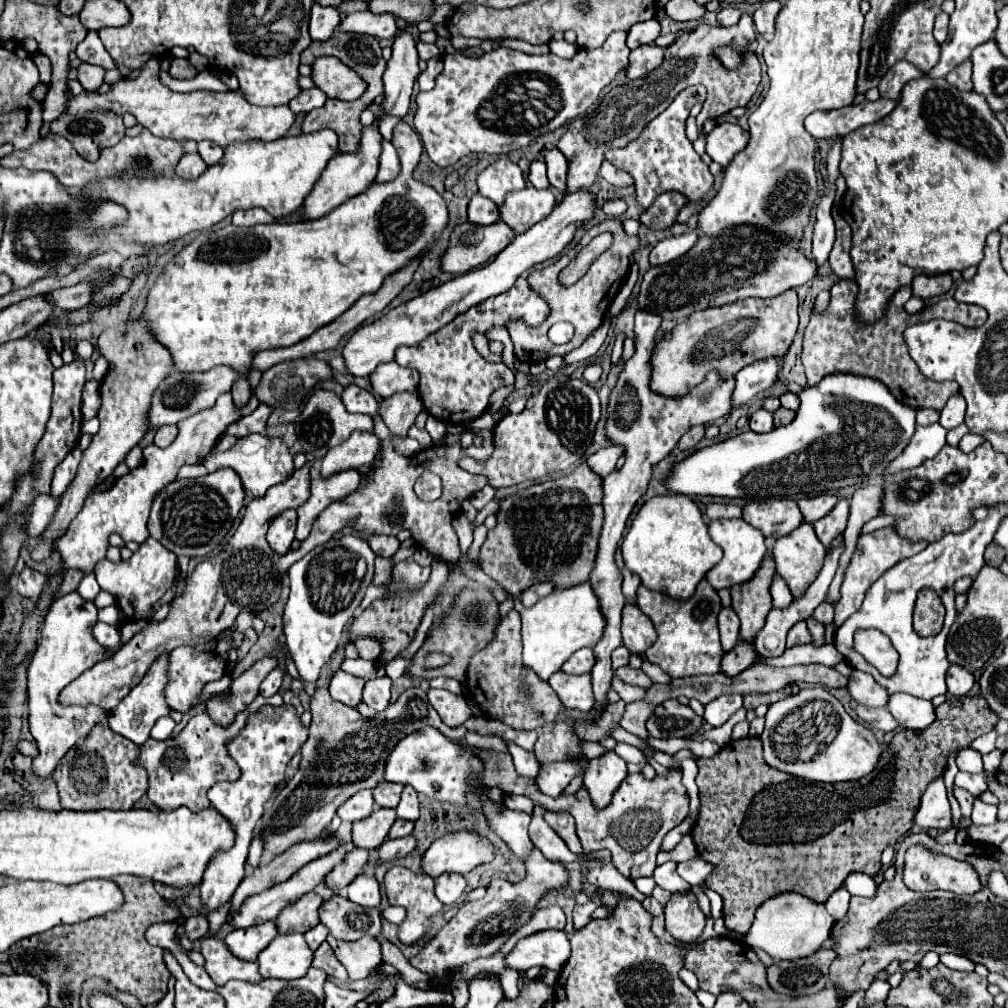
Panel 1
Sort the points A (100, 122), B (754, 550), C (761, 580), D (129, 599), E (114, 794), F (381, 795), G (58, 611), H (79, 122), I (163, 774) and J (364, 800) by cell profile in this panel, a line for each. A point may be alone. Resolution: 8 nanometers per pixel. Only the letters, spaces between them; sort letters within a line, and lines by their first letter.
A H
B
C
D
E
F
G
I
J

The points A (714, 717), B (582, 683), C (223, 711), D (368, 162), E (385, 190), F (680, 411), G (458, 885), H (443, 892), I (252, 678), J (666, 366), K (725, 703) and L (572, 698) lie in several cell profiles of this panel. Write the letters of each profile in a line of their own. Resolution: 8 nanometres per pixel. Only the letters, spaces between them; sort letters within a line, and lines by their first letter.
A K
B L
C I
D
E
F
G H
J

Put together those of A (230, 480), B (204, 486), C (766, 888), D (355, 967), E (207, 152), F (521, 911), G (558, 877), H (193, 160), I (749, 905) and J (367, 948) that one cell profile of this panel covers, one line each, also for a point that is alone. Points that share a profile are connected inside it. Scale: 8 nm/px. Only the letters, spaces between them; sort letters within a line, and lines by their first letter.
A B
C I
D J
E
F G
H

